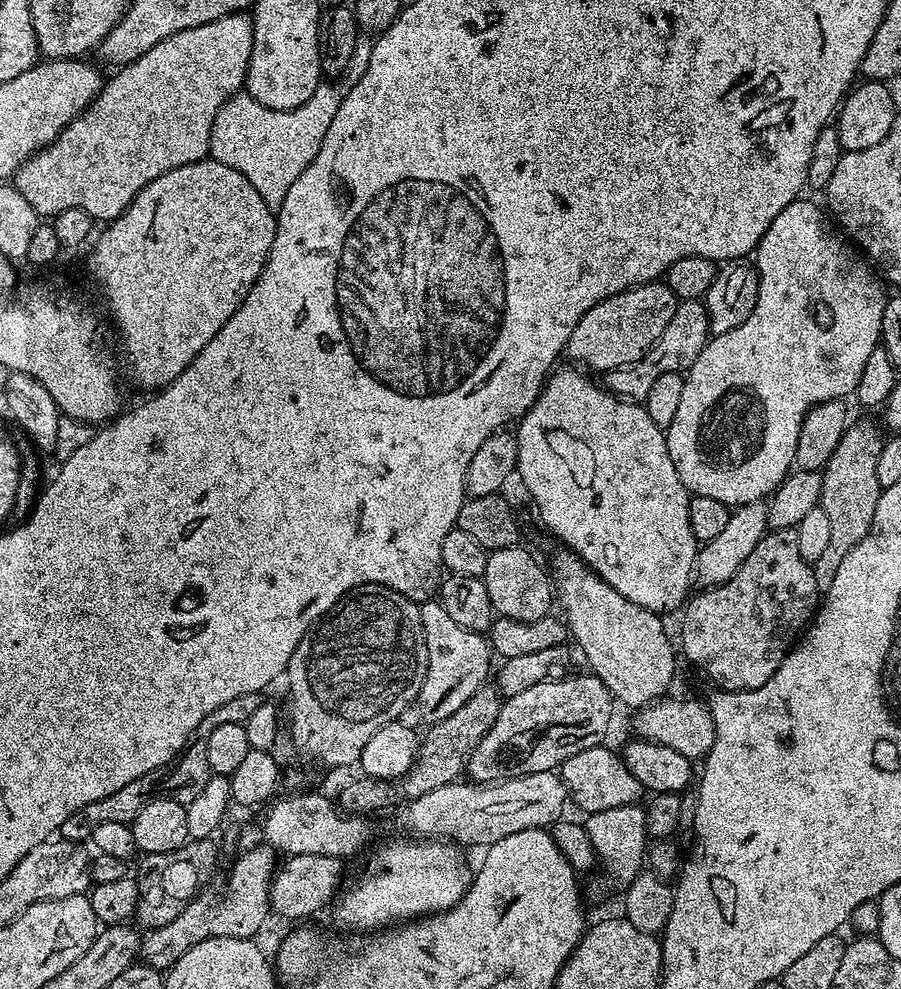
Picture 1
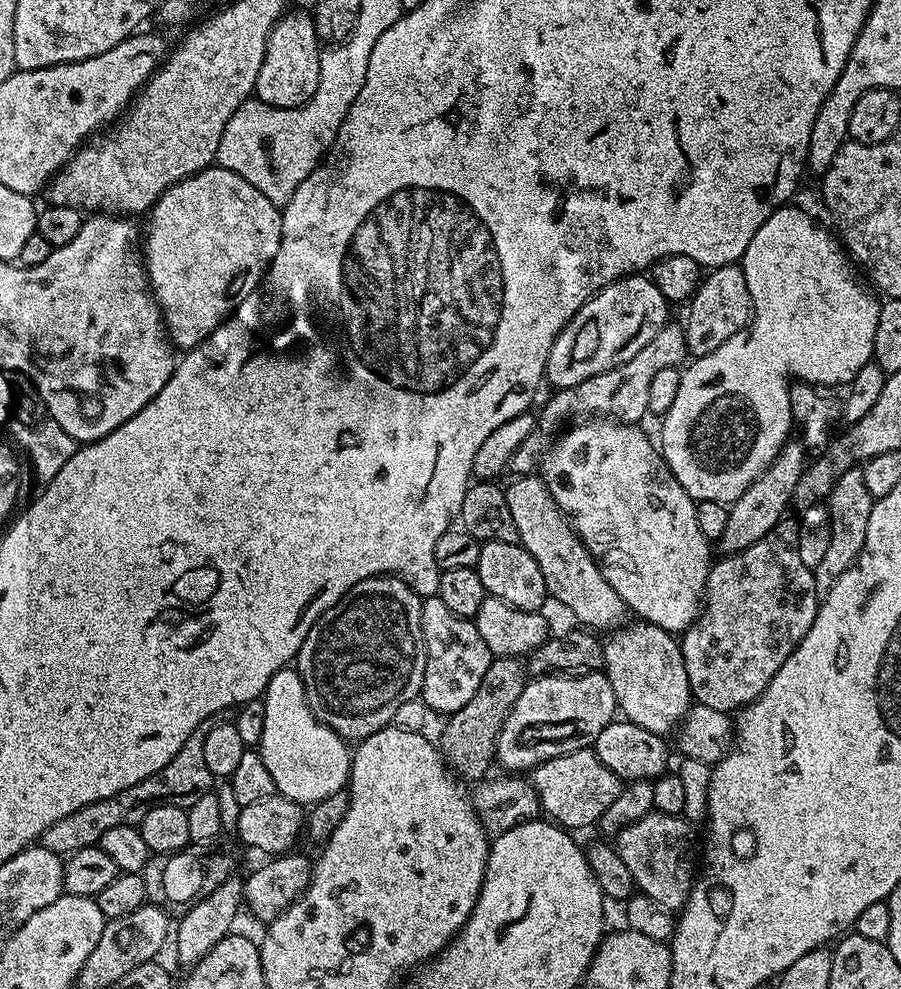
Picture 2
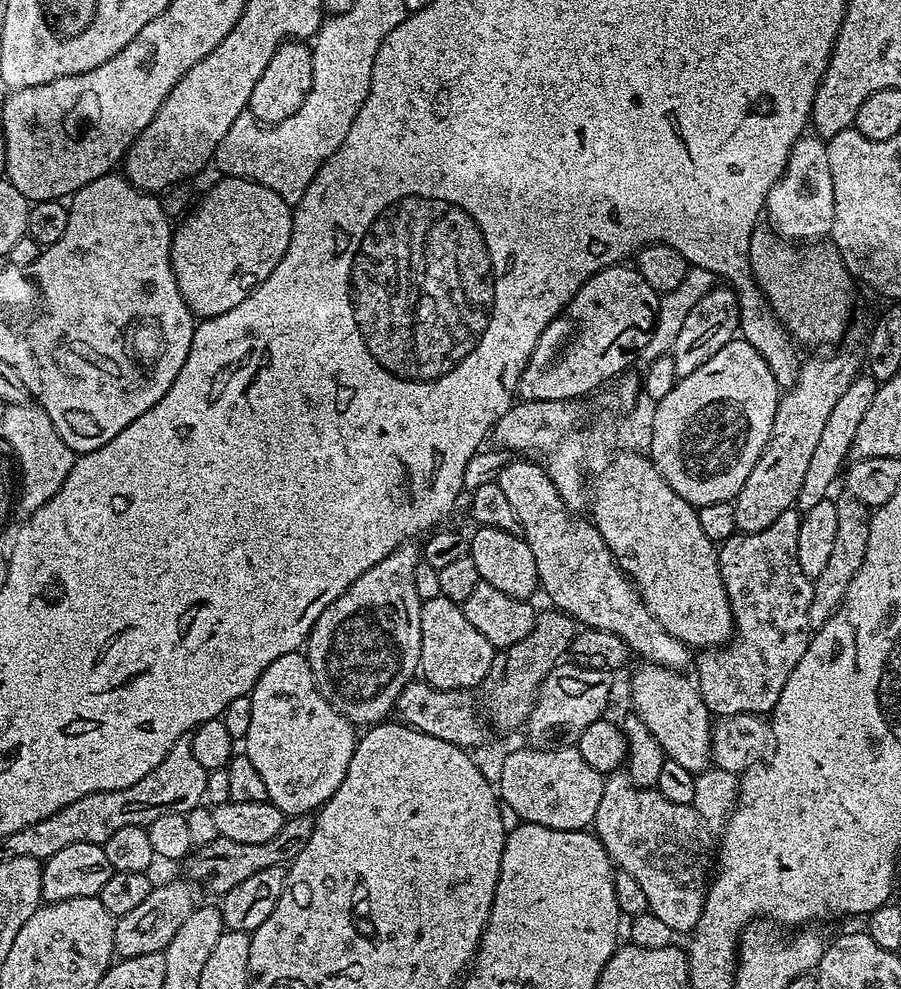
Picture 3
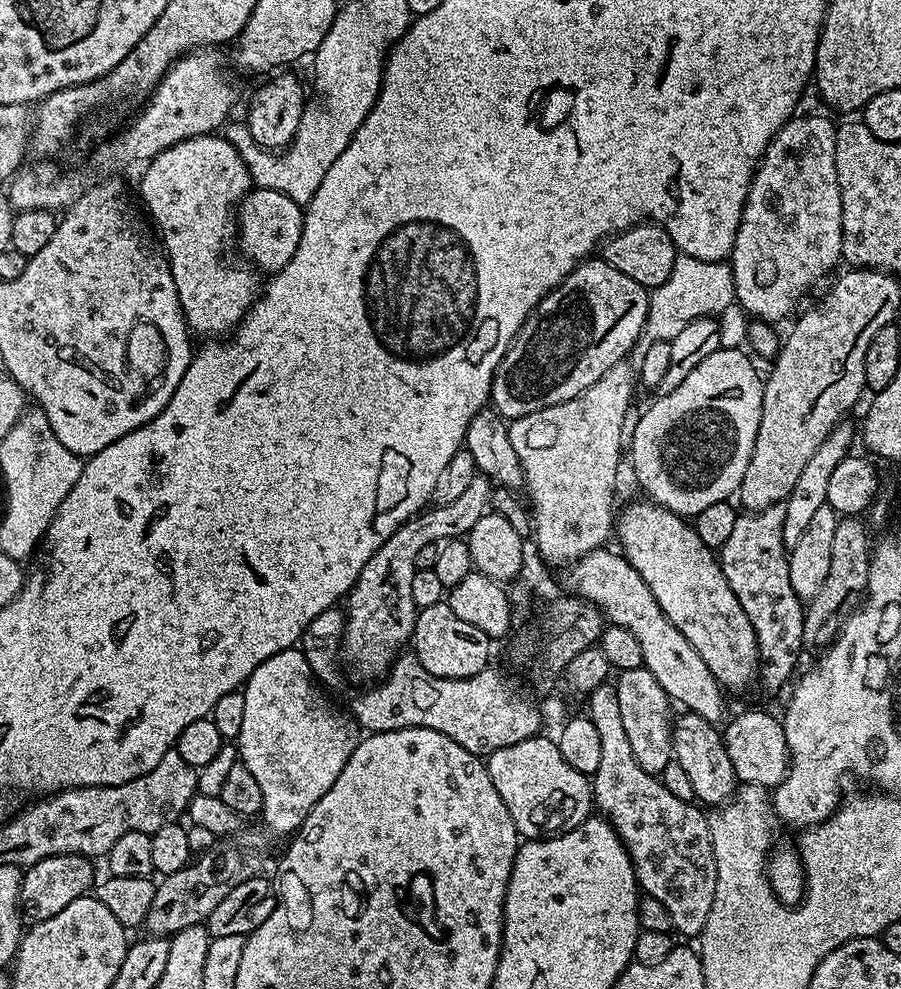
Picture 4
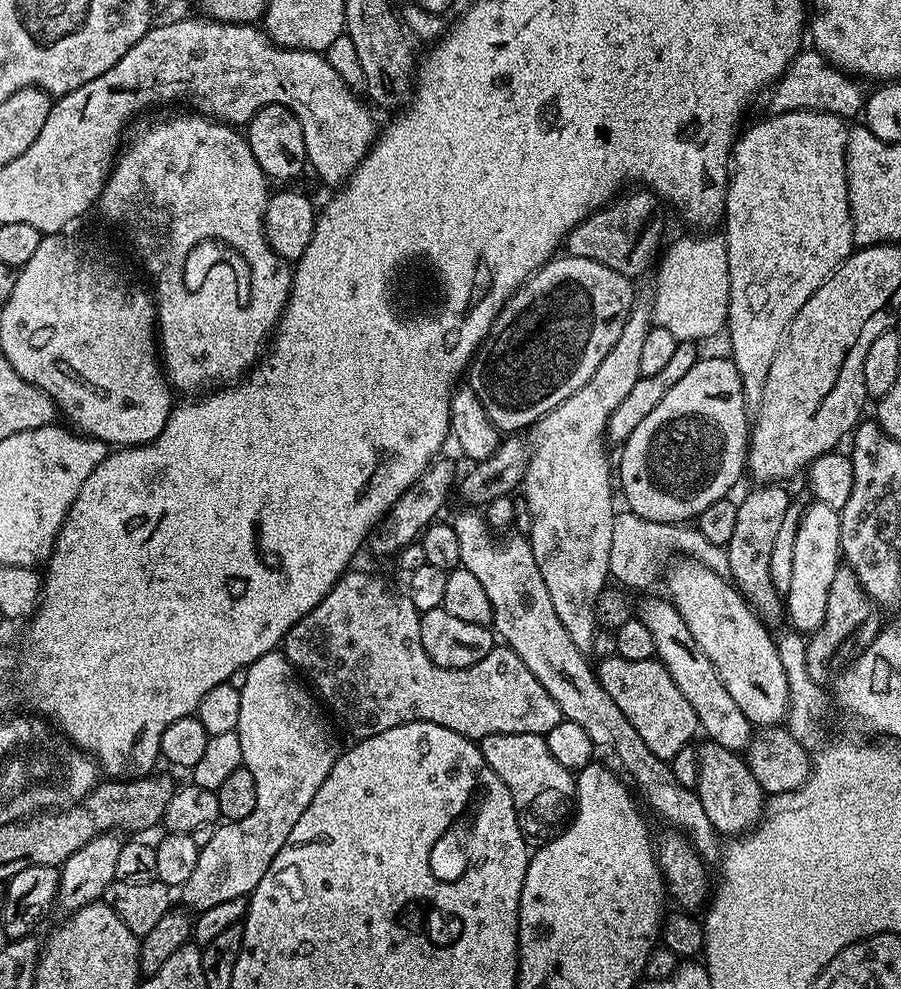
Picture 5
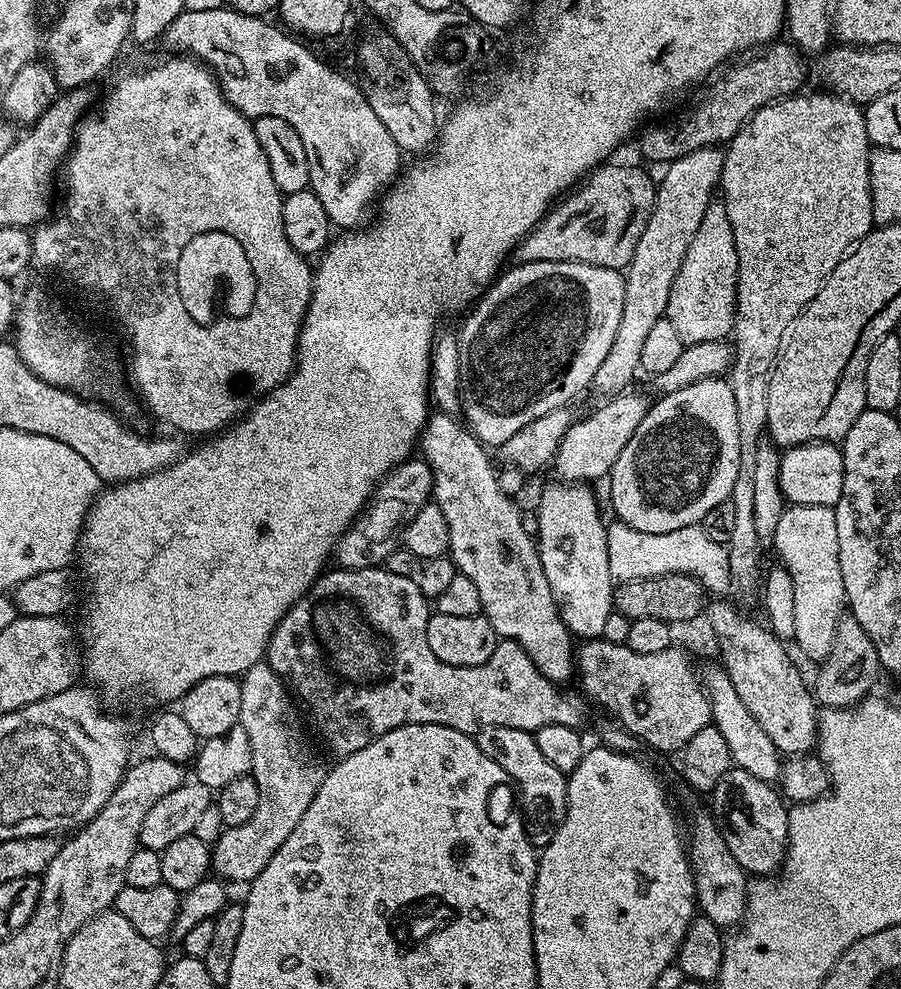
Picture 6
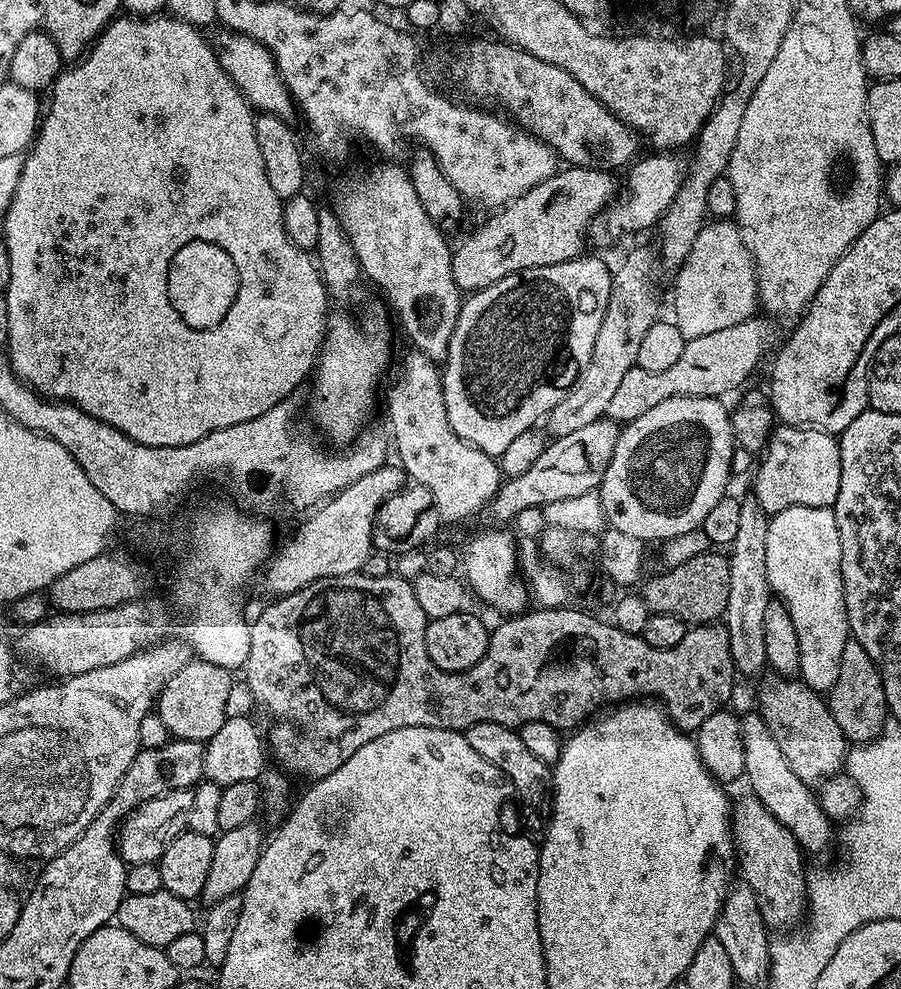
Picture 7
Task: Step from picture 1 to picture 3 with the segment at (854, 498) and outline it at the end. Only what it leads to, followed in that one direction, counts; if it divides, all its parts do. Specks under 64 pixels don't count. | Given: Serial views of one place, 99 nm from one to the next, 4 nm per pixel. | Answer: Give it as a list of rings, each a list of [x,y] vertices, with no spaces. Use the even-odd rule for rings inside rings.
[[[847,494],[835,497],[838,510],[838,530],[834,538],[834,547],[830,559],[826,561],[822,574],[814,577],[812,601],[810,602],[809,629],[821,628],[836,613],[836,607],[842,602],[850,582],[854,582],[854,574],[862,570],[862,562],[866,558],[866,542],[870,542],[870,522],[872,512],[862,502]]]

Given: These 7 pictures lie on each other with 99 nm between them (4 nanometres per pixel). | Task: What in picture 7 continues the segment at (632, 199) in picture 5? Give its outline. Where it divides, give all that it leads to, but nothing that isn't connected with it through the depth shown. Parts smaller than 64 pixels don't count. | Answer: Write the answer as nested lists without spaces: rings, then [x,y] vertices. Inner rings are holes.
[[[571,166],[557,171],[555,176],[546,178],[546,182],[538,182],[526,194],[522,194],[511,204],[493,211],[492,218],[485,222],[477,232],[472,232],[459,245],[455,245],[452,253],[452,273],[454,282],[460,287],[461,293],[471,294],[483,292],[485,288],[494,286],[494,282],[502,282],[515,272],[530,270],[538,266],[554,266],[558,262],[575,260],[585,251],[584,231],[589,231],[590,225],[599,217],[618,192],[618,180],[611,171],[603,168],[574,168]]]

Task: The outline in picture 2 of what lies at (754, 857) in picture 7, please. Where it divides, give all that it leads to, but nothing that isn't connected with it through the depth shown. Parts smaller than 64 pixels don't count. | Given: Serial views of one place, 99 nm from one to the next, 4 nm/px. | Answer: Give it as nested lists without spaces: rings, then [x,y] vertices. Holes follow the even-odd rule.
[[[632,623],[636,624],[615,629],[611,633],[612,640],[603,641],[603,671],[614,690],[616,707],[623,719],[667,737],[668,731],[679,725],[693,703],[680,641],[673,633],[653,624]]]

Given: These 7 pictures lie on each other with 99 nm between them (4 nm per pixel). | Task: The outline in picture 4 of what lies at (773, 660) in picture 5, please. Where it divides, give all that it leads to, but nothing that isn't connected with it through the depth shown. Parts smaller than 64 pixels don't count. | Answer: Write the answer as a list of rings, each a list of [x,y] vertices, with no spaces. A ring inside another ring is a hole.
[[[643,502],[644,504],[628,504],[619,509],[614,520],[614,536],[620,539],[619,551],[628,559],[630,566],[642,574],[642,582],[650,586],[650,594],[658,598],[658,606],[670,618],[686,642],[702,654],[702,662],[710,666],[710,674],[725,689],[740,688],[751,680],[757,679],[761,665],[760,651],[756,645],[754,626],[750,626],[750,618],[746,618],[746,610],[742,610],[742,602],[734,598],[734,590],[730,590],[730,582],[726,582],[726,574],[722,574],[722,566],[717,553],[698,538],[695,527],[685,517],[674,514],[663,508],[661,504]]]

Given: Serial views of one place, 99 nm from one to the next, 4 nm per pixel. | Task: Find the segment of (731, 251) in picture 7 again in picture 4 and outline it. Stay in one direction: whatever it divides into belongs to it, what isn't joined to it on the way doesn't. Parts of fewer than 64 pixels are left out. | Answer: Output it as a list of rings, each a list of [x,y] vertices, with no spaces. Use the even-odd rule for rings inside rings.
[[[683,254],[677,255],[674,270],[670,270],[670,278],[662,282],[662,286],[651,289],[649,293],[647,320],[644,323],[643,334],[637,341],[636,349],[629,353],[628,363],[634,373],[642,370],[643,357],[646,350],[654,342],[673,340],[690,322],[703,316],[719,317],[728,307],[733,307],[736,299],[734,290],[734,274],[731,263],[715,260],[704,262],[702,258],[694,258]]]

